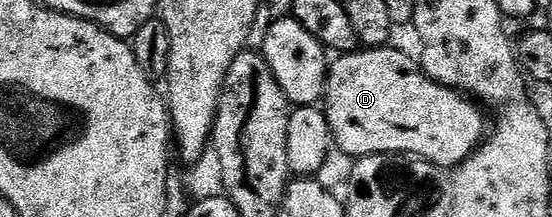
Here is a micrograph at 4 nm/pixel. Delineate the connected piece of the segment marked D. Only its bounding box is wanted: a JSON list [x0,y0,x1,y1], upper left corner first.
[323,47,487,170]

